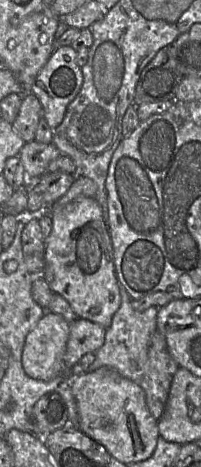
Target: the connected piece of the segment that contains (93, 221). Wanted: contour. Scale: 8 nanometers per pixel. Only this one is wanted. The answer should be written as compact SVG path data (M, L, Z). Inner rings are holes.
M82 197L64 205L51 205L50 235L45 242L45 266L41 276L50 289L69 303L77 318L107 329L120 307L112 239L101 205L93 197Z

